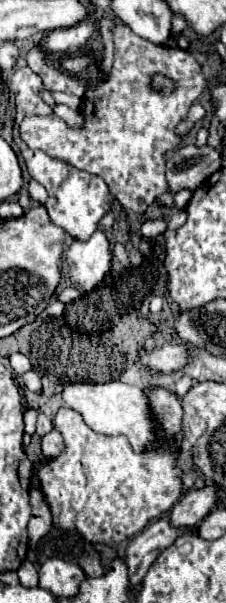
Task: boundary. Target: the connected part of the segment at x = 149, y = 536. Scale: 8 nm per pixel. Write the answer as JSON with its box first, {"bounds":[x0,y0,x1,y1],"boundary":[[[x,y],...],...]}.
{"bounds":[126,515,188,587],"boundary":[[[164,515],[164,517],[156,519],[156,521],[152,521],[138,537],[134,537],[128,543],[128,547],[126,547],[126,563],[128,563],[128,569],[130,569],[132,587],[140,585],[140,581],[148,573],[150,565],[162,553],[162,549],[170,547],[186,531],[188,529],[172,527],[170,517]]]}

